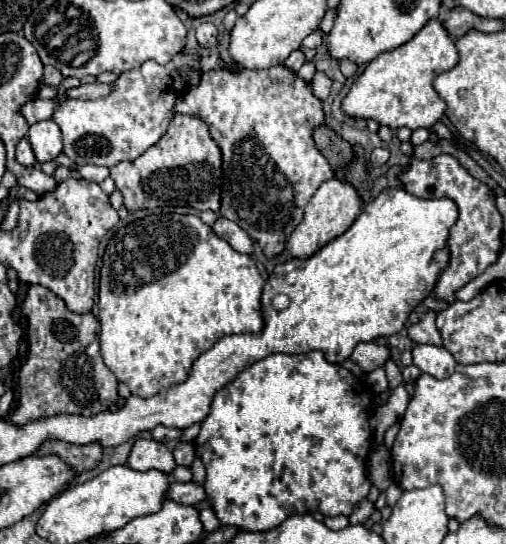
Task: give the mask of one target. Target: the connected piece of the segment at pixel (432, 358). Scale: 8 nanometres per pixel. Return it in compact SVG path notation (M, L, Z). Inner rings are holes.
M420 344L412 350L412 356L414 356L414 364L438 378L438 380L444 380L448 376L452 376L454 368L456 368L456 362L452 358L452 354L446 350L446 348L440 348L440 346L434 346L434 344Z

